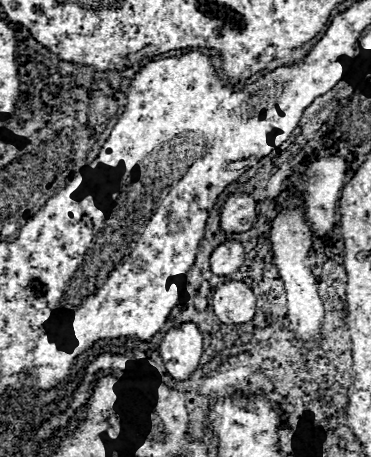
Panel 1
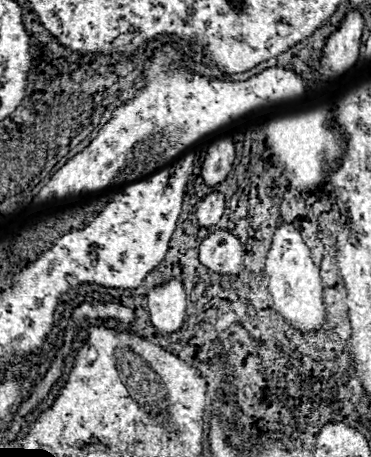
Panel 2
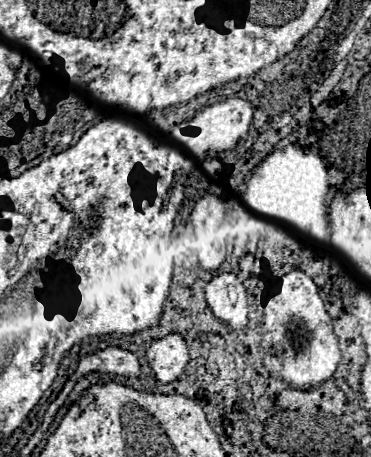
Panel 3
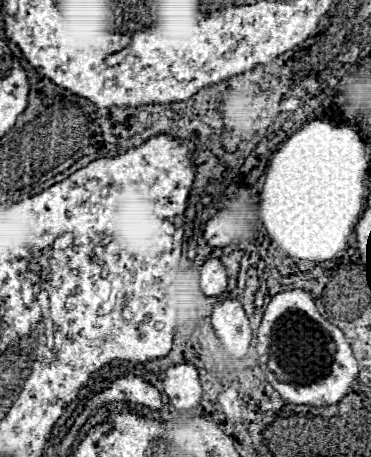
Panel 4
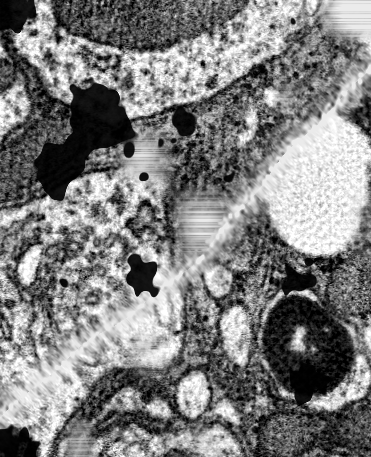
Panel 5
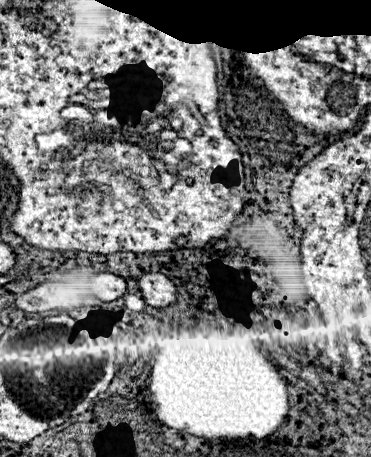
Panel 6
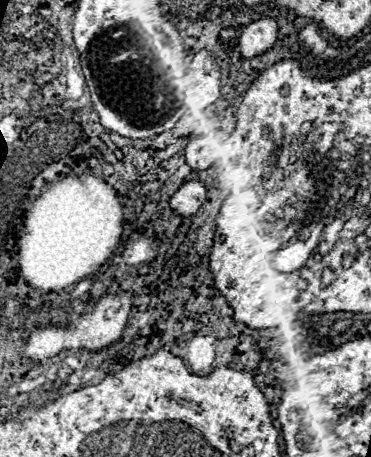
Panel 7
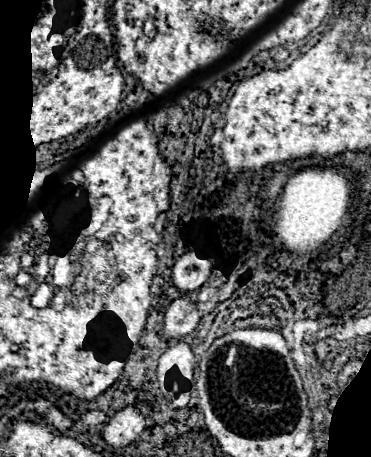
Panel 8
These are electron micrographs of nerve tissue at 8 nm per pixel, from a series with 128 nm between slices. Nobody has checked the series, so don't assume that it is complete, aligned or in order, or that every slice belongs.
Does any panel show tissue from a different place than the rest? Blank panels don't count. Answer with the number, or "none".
none

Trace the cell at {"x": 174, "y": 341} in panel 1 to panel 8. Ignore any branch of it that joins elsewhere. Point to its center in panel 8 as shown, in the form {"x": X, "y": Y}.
{"x": 122, "y": 432}

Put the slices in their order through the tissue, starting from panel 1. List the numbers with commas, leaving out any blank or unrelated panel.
1, 2, 3, 4, 5, 6, 7, 8

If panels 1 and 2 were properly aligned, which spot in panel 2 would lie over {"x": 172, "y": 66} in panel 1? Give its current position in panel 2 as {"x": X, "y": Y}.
{"x": 173, "y": 41}

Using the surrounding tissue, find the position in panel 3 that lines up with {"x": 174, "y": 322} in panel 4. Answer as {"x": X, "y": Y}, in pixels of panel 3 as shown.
{"x": 168, "y": 307}

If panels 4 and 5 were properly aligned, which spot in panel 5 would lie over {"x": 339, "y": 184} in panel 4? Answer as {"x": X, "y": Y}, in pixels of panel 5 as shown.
{"x": 345, "y": 178}

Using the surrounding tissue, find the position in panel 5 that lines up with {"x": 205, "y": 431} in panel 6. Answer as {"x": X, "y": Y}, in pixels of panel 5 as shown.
{"x": 362, "y": 198}

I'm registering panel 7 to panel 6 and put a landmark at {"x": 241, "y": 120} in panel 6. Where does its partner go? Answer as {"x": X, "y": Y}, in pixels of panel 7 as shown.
{"x": 317, "y": 327}

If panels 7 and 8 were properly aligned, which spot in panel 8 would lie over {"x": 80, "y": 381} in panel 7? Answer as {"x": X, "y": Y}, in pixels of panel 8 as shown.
{"x": 286, "y": 61}

